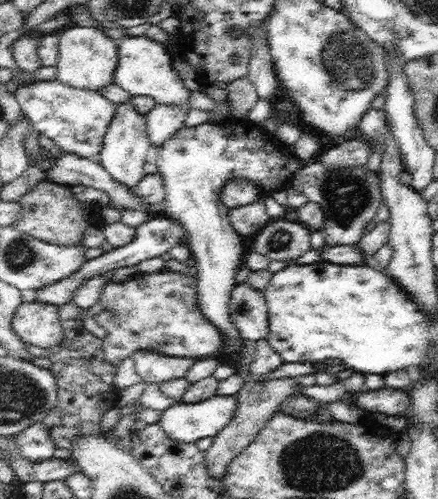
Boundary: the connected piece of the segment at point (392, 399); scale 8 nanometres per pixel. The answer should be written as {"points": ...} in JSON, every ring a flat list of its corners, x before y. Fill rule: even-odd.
{"points":[[387,385,379,390,364,390,352,401,353,406,363,408,365,412,381,412,383,414,404,414,412,404,412,397,407,389,393,389]]}

